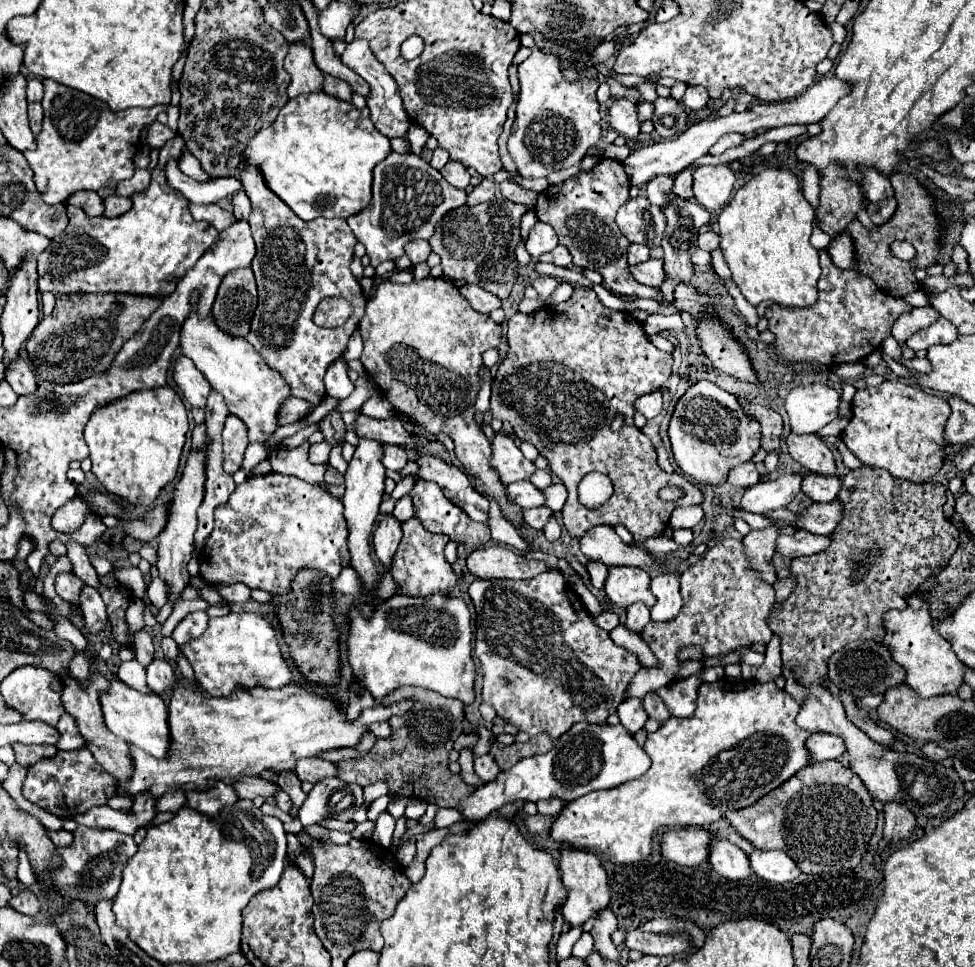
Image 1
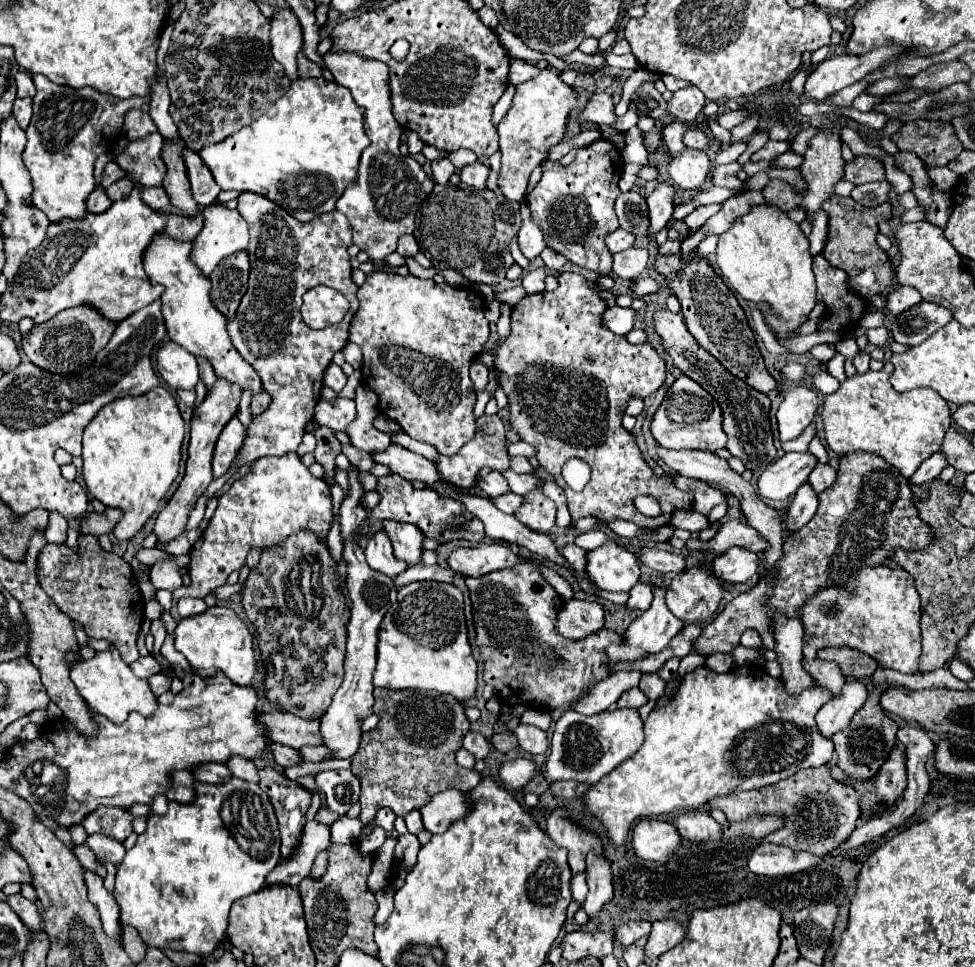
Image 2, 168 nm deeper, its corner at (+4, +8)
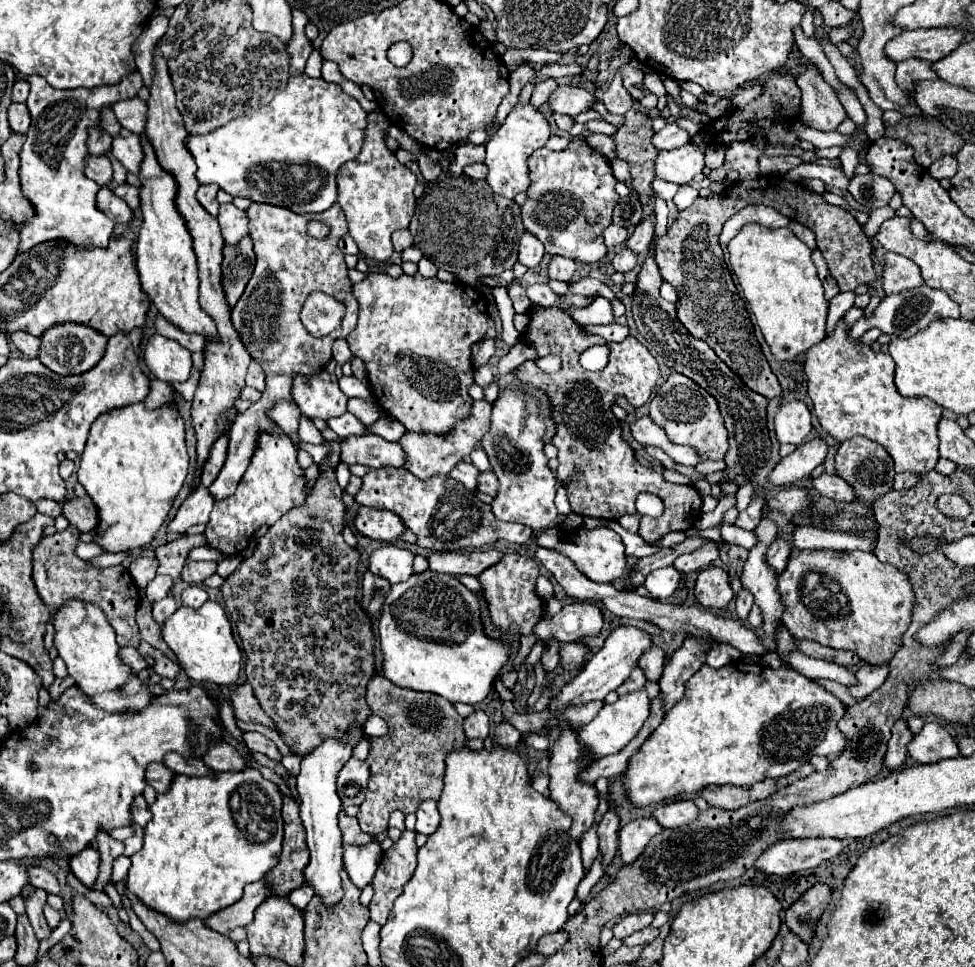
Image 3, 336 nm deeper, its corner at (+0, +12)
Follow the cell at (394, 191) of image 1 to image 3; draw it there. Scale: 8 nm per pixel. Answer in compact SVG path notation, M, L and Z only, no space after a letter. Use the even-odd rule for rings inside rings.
M369 114L369 128L361 154L339 168L337 176L337 204L343 208L349 234L359 250L373 260L389 260L393 254L391 234L407 228L415 210L413 188L417 176L403 164L397 162L395 154L385 146L389 122L383 114Z

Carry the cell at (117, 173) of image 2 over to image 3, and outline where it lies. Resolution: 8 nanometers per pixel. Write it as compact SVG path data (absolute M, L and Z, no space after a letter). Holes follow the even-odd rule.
M89 154L87 164L85 164L85 176L95 180L99 186L105 186L107 182L111 182L113 176L113 168L107 156L93 156Z

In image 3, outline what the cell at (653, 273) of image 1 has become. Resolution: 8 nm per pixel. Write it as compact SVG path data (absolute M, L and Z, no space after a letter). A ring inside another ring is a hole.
M623 248L619 254L615 254L615 258L613 258L613 268L615 268L615 272L629 272L629 270L633 270L635 268L635 264L637 264L637 256L635 256L635 252L631 252L631 250L627 250L627 248Z

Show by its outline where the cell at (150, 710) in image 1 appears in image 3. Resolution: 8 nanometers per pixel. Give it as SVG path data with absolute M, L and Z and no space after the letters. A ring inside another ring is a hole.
M67 600L55 616L55 648L57 654L63 658L69 676L75 678L77 686L85 694L101 694L107 690L121 690L123 684L133 676L131 670L119 662L119 646L115 642L115 630L107 622L103 610L99 606L79 602L79 600Z

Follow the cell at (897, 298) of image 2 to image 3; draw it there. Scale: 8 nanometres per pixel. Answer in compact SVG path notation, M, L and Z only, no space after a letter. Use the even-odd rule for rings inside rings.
M885 252L885 268L883 268L883 290L885 294L897 294L907 288L917 288L923 284L919 266L909 258Z

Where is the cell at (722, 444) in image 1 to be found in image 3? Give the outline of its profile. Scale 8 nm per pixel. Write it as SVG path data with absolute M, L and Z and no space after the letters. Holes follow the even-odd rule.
M671 372L649 402L649 416L659 428L665 430L673 444L691 446L705 460L723 460L727 452L727 430L723 426L717 400L707 390L699 388L691 378Z

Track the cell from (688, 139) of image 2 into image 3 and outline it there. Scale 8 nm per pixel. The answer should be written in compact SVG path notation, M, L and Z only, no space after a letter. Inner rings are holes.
M667 124L663 130L655 132L651 138L651 144L655 144L657 150L671 150L687 142L689 142L689 134L677 124Z

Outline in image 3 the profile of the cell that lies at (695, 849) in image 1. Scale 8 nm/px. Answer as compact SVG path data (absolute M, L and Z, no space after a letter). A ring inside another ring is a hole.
M639 818L627 822L619 830L619 858L623 864L631 864L643 848L649 844L649 840L659 834L663 828L653 818Z

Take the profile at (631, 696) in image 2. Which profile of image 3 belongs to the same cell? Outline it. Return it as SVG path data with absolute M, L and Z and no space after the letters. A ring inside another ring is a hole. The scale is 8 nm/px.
M635 666L635 672L631 672L631 676L617 688L617 694L623 696L627 692L633 692L633 690L641 690L645 686L645 676L643 676L643 670L639 666Z

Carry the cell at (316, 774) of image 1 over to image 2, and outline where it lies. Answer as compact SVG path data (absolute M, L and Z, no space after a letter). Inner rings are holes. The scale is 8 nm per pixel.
M271 744L271 750L273 750L273 756L275 756L275 762L283 768L305 762L303 756L299 756L299 750L295 750L295 748L287 748L283 744Z

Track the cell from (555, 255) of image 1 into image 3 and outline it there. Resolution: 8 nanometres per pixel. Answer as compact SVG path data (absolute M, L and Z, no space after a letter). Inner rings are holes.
M553 256L549 262L549 278L551 280L561 280L561 282L571 282L575 274L575 262L567 260L563 256Z

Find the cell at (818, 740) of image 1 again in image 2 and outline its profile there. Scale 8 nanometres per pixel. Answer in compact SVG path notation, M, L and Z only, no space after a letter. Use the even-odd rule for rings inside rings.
M847 682L843 686L843 692L835 698L831 698L823 708L817 712L815 722L819 728L819 734L825 738L831 738L835 732L841 732L841 728L847 728L851 722L851 716L865 704L867 700L867 688L863 682Z

